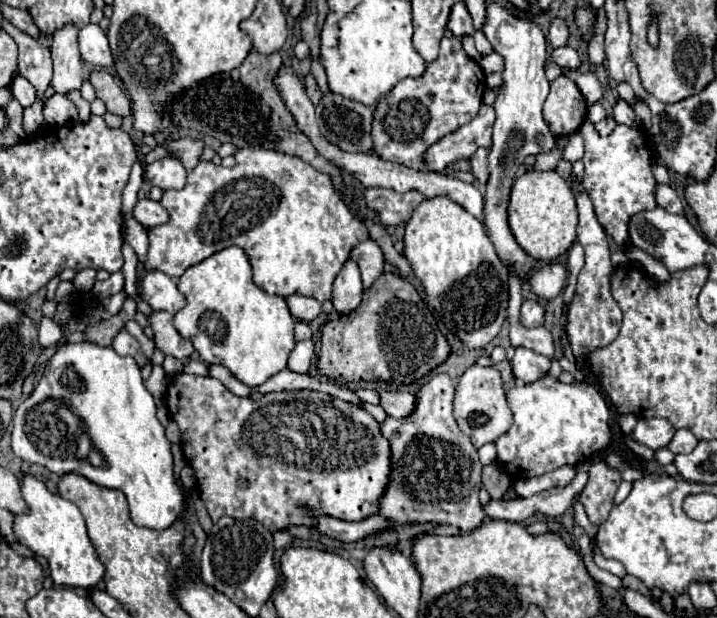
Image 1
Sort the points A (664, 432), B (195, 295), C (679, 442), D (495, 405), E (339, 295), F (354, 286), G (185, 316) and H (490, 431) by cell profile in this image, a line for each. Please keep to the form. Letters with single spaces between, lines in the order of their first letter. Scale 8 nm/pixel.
A
B G
C
D H
E F

